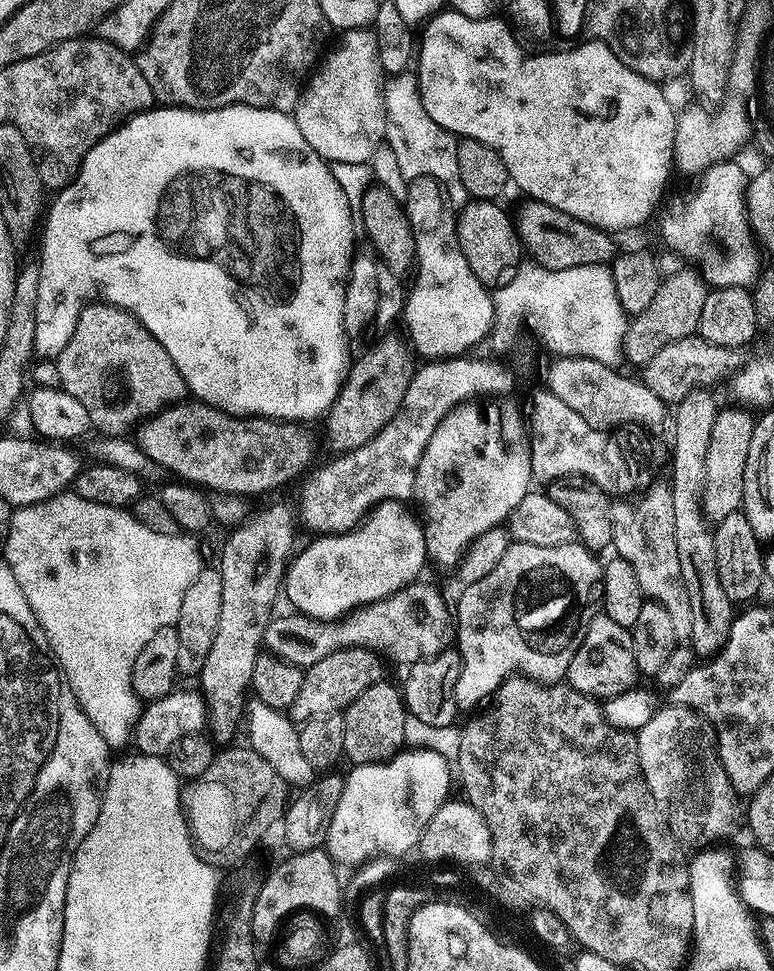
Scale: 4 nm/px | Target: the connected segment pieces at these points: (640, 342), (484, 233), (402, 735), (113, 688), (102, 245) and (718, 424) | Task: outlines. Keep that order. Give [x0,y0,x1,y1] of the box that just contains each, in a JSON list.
[[623,267,710,366],[456,199,521,286],[342,678,408,765],[2,490,206,749],[32,104,356,422],[700,406,756,525]]

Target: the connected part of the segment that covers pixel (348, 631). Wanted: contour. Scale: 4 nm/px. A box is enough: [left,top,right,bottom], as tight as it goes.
[264,583,454,668]

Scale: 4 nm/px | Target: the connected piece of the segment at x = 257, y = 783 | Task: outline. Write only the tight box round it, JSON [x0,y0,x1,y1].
[180,746,289,870]

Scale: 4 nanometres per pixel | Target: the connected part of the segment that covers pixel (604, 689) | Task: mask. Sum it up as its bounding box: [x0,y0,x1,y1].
[566,614,642,702]

